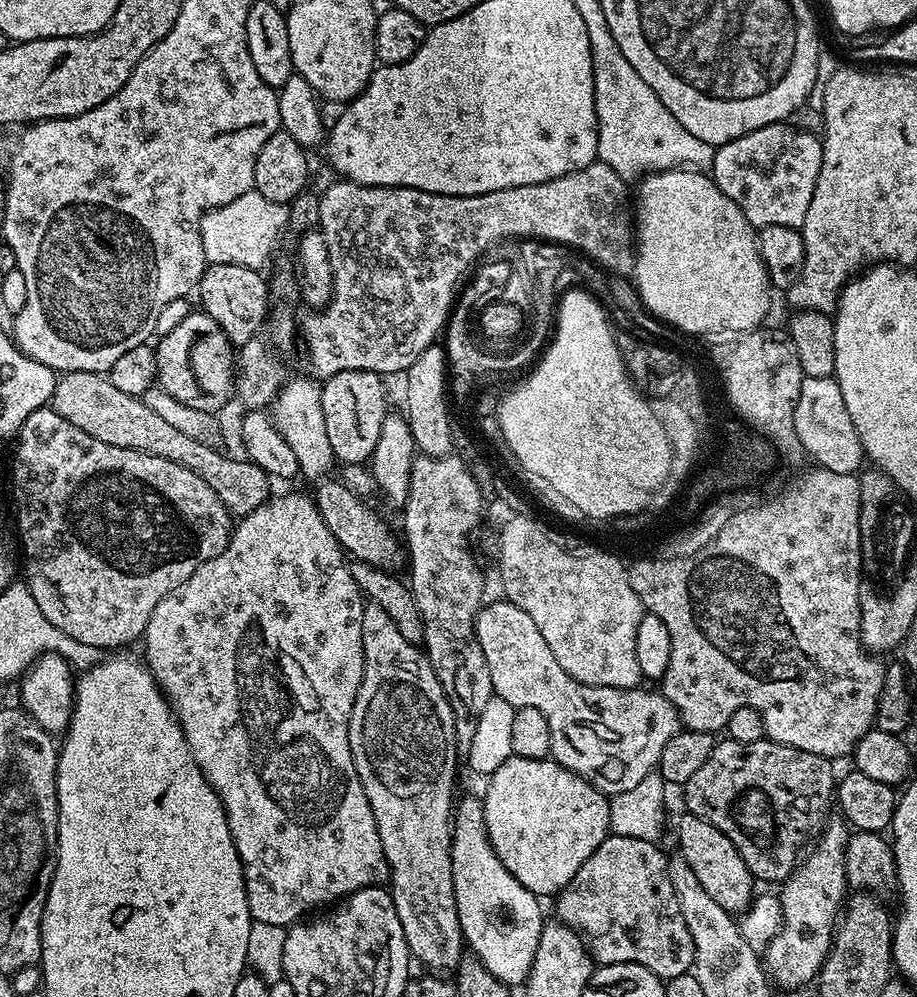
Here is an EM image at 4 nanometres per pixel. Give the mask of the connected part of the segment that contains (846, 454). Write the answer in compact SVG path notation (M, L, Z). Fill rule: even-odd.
M805 376L794 409L794 429L805 453L811 459L813 456L819 467L834 470L834 474L856 474L865 467L864 447L858 430L854 428L854 418L850 418L850 410L846 410L846 401L836 379Z

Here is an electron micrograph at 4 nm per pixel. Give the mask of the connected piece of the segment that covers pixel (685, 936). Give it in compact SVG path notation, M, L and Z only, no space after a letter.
M609 834L578 866L578 874L570 878L568 885L555 897L555 919L573 928L584 937L588 951L597 965L605 964L637 964L646 966L655 976L667 981L678 978L678 974L692 972L694 968L694 938L690 938L690 929L686 926L686 918L682 918L682 906L678 906L678 894L674 894L674 886L668 873L669 857L656 842L644 841L642 838L630 838Z

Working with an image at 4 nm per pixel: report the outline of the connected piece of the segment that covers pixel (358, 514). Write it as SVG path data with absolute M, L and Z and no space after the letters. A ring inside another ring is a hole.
M325 478L315 485L314 499L322 514L322 522L330 526L330 534L344 549L352 560L361 560L370 566L378 566L389 570L405 567L406 548L401 537L356 493L348 489L343 479ZM397 536L397 537L396 537Z

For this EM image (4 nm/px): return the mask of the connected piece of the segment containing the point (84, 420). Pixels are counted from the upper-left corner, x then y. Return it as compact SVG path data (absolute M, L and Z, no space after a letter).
M98 372L63 373L56 381L50 407L66 418L66 422L78 426L78 430L86 430L90 438L98 438L98 442L110 442L110 446L161 456L170 462L178 462L178 466L194 470L194 474L198 474L198 478L218 494L233 517L249 516L270 499L270 477L257 464L247 458L235 460L232 456L223 456L219 447L194 441L183 431L170 426L160 415L154 414L141 397L118 390L107 375Z

